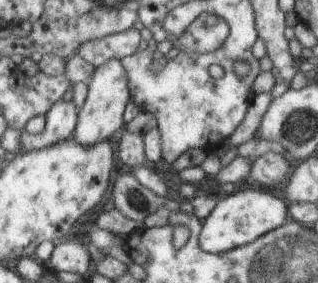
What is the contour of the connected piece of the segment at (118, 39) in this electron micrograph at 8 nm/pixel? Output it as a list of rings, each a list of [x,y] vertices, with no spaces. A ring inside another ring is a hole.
[[[129,28],[127,31],[117,32],[105,38],[87,40],[87,43],[79,46],[76,53],[96,68],[110,59],[122,60],[133,55],[141,45],[141,39],[138,29]]]

